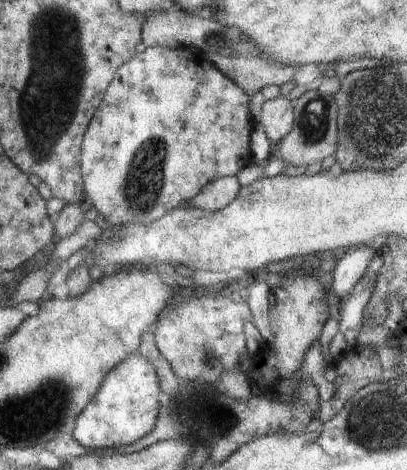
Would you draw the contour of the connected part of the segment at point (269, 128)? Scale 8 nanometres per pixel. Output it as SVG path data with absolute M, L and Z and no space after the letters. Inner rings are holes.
M284 96L266 101L262 106L262 114L258 124L264 129L273 147L292 131L294 125L293 108L294 103Z

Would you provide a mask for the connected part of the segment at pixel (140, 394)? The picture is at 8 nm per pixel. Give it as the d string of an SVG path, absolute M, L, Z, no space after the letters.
M141 354L129 357L111 372L95 400L77 417L74 438L92 448L114 448L144 438L156 426L160 393L159 376L152 362Z

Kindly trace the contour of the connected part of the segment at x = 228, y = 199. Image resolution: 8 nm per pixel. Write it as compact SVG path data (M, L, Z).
M225 177L203 187L196 197L184 202L182 206L195 207L210 213L222 211L233 202L233 199L236 199L240 190L241 186L236 177Z

